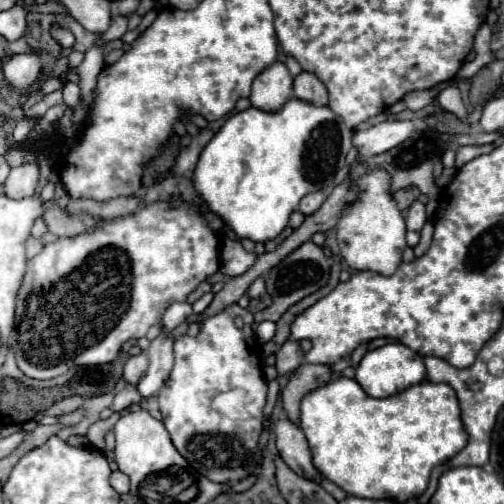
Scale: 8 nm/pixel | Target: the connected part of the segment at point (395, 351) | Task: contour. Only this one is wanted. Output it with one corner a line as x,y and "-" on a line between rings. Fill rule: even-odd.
400,342
386,344
386,346
380,346
376,350
366,352
356,368
358,384
362,386
362,390
368,396
374,396
374,398
394,396
394,392
402,392
402,390
410,388
410,384
420,384
420,382
424,382
424,378
426,378
424,358

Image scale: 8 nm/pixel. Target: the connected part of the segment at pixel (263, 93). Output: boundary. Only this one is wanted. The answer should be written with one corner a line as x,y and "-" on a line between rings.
282,62
266,66
252,82
250,102
256,108
282,108
286,96
292,96
292,76

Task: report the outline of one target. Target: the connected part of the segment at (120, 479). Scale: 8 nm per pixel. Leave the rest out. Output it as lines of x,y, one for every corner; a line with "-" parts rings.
120,470
112,472
110,484
112,484
112,488
114,488
118,494
128,494
128,490
130,490
130,478
128,478
124,472
120,472

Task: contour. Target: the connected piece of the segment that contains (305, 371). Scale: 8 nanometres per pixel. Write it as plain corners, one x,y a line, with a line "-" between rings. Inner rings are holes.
304,362
302,366
298,366
286,388
282,390
282,402
284,402
284,410
290,416
290,420
298,422
300,418
300,400
306,392
312,392
314,388
320,388
322,384
326,384
332,376
332,368
326,364
308,364

